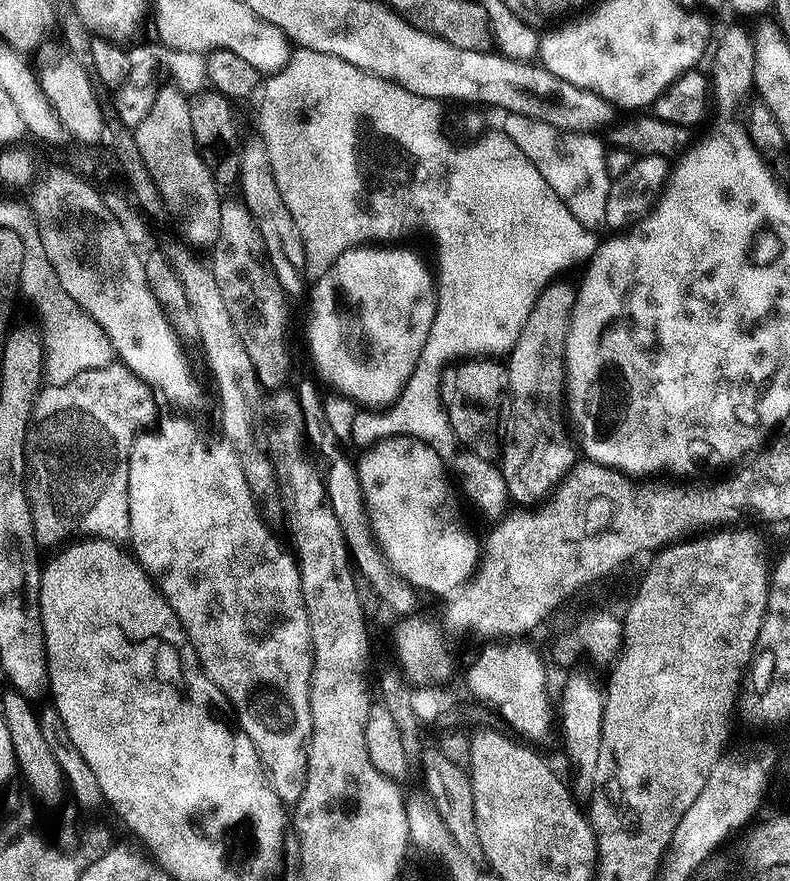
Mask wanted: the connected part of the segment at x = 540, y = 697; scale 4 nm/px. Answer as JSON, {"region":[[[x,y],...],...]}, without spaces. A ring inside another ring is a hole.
{"region":[[[527,640],[515,641],[508,648],[498,647],[472,661],[466,686],[474,694],[485,696],[503,718],[518,732],[538,738],[545,734],[550,722],[550,704],[546,698],[546,672],[539,654]]]}

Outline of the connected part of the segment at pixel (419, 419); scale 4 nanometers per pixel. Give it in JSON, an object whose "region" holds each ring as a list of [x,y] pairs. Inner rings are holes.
{"region":[[[417,360],[412,368],[410,381],[406,384],[405,393],[391,415],[381,419],[367,419],[356,424],[359,435],[377,437],[387,434],[402,434],[424,442],[440,457],[449,455],[455,443],[453,428],[450,426],[449,414],[444,399],[444,380],[442,371],[444,364],[436,364],[436,360]]]}

